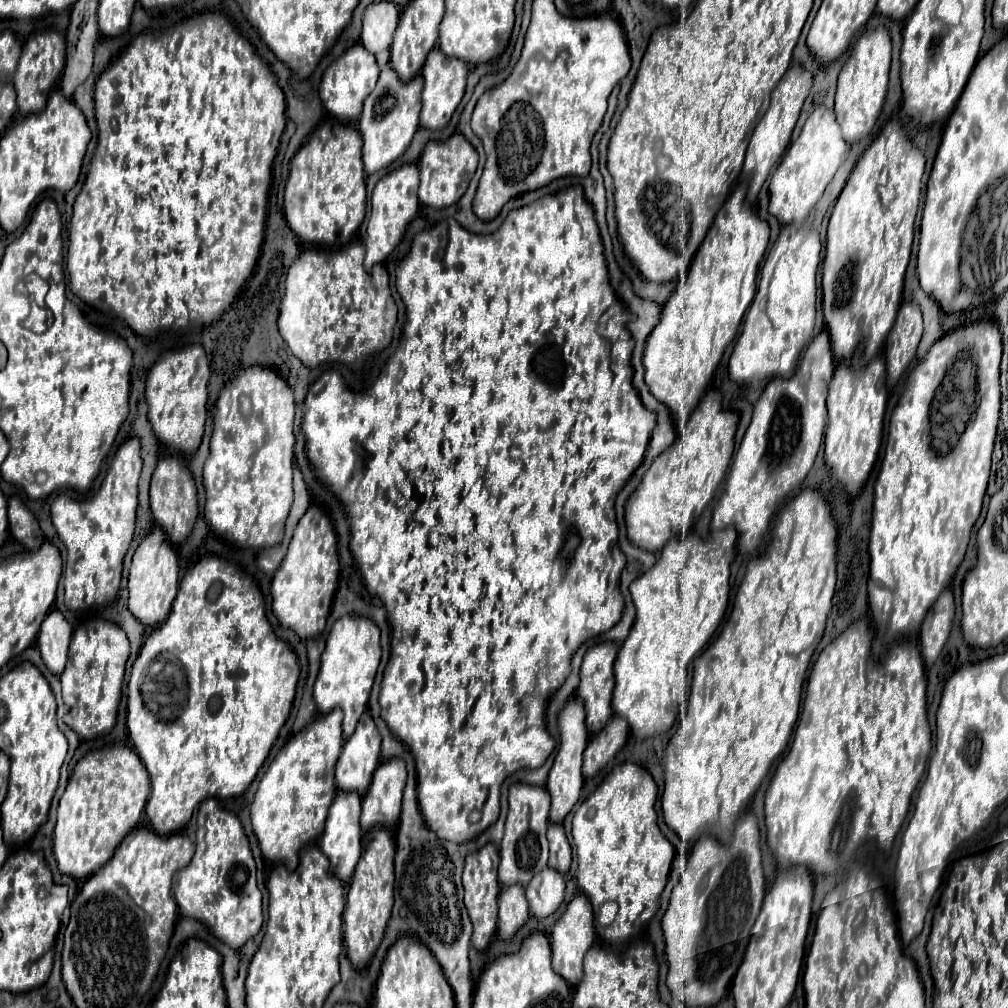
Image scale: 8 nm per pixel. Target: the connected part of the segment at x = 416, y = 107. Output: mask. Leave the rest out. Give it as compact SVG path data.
M382 67L380 79L376 83L376 89L366 97L364 111L358 121L358 129L364 139L362 159L364 159L364 171L376 173L384 167L388 167L394 159L398 159L410 145L414 133L418 131L418 115L420 115L420 95L422 95L422 77L414 77L410 83L398 81L392 67Z

